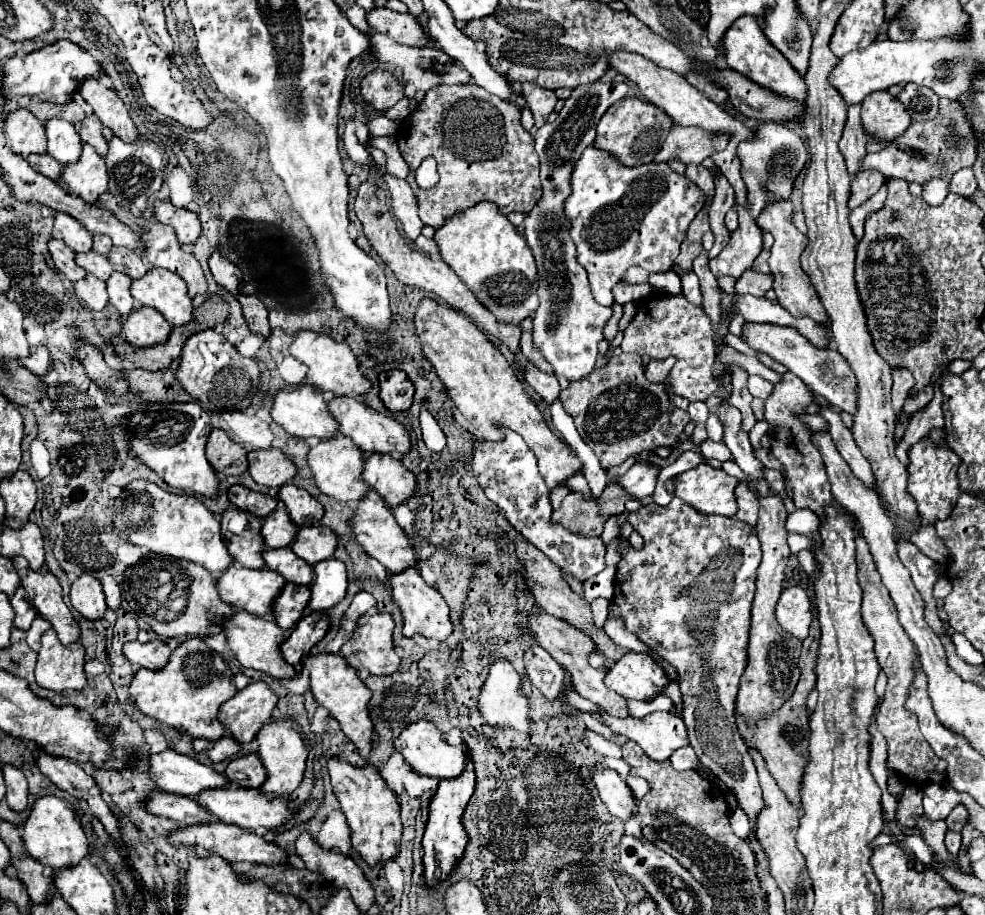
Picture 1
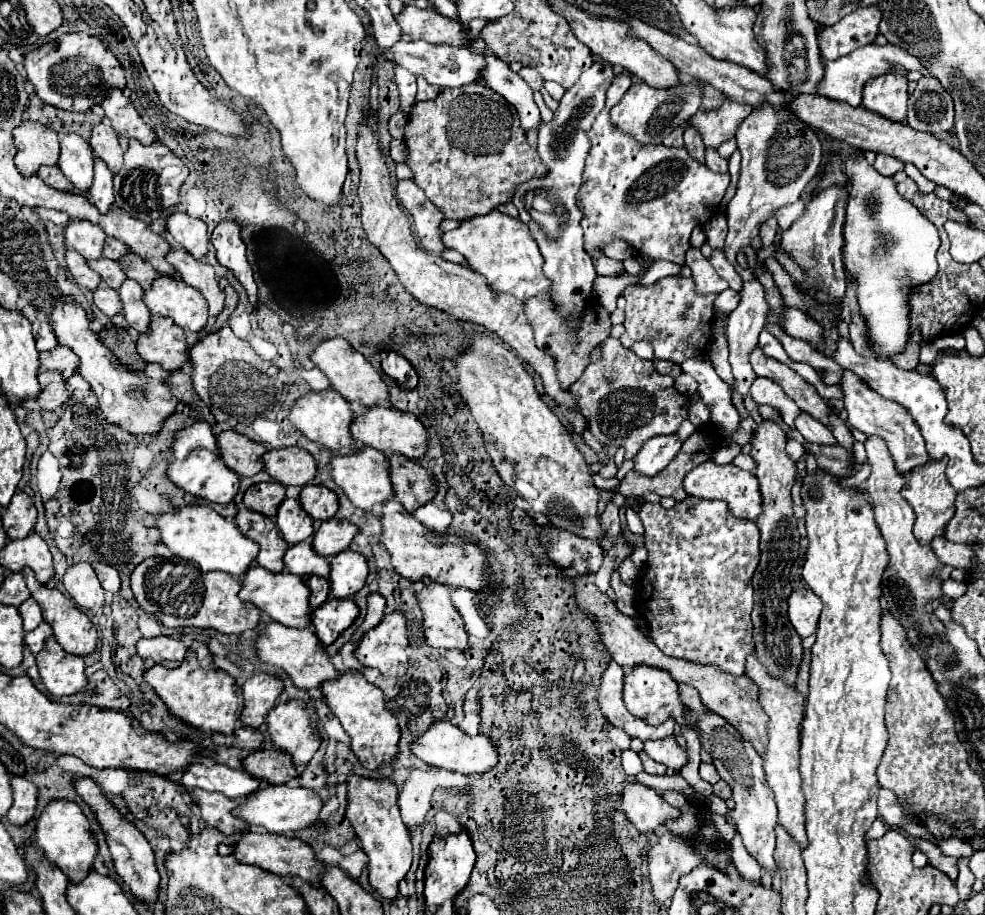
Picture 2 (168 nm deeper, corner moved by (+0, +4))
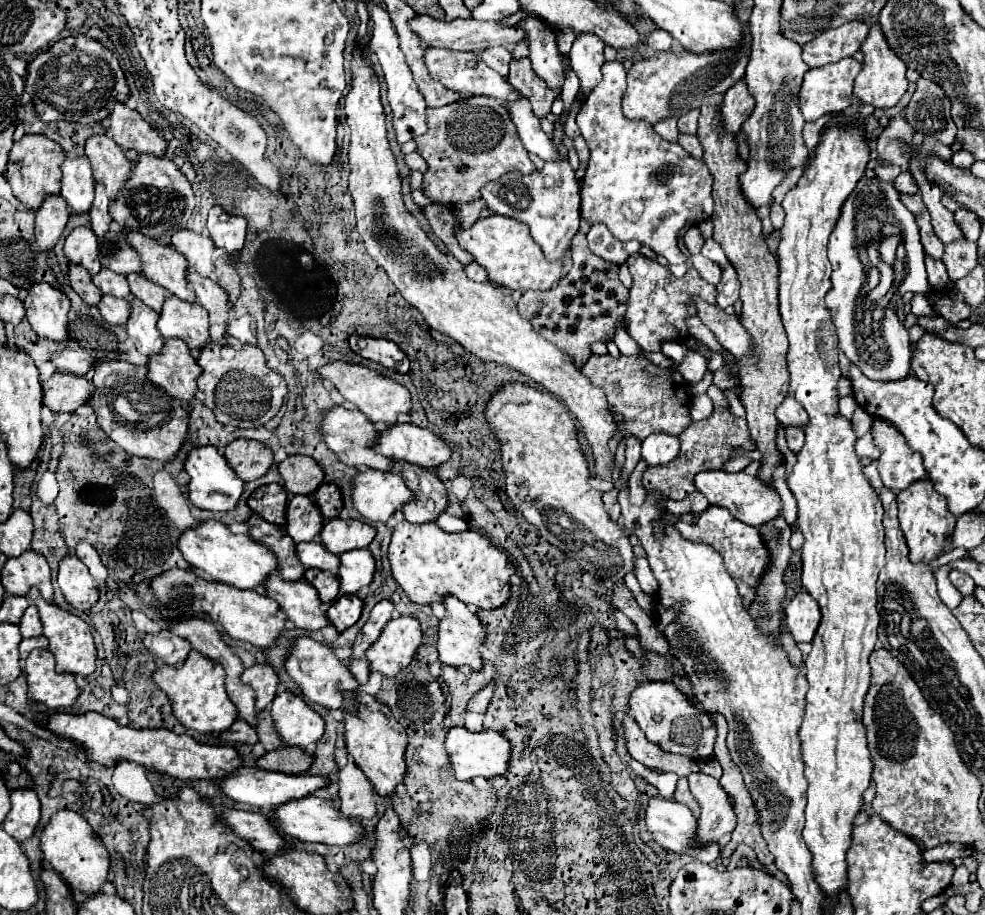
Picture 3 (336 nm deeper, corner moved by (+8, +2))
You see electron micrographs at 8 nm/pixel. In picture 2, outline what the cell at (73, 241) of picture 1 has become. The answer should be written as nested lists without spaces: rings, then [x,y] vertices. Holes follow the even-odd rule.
[[[70,221],[66,227],[66,245],[76,249],[84,259],[102,257],[106,233],[90,221]]]

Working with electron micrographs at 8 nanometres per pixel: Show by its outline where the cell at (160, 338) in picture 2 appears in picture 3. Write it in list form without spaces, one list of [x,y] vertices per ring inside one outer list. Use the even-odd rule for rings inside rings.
[[[168,339],[158,355],[148,361],[148,379],[168,391],[174,399],[194,401],[198,391],[200,367],[190,349],[180,339]]]

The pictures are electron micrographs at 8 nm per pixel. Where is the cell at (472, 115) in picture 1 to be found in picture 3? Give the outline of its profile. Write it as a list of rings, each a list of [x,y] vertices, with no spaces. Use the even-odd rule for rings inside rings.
[[[466,97],[440,109],[428,109],[428,133],[416,137],[418,153],[428,163],[424,191],[432,199],[448,205],[472,203],[480,199],[480,189],[510,171],[530,175],[536,167],[518,139],[508,109],[490,97]]]

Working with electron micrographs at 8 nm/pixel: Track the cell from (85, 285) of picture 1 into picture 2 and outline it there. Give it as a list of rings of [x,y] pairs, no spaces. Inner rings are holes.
[[[104,283],[98,285],[98,289],[92,293],[92,299],[94,299],[94,305],[108,317],[122,311],[122,301],[118,297],[118,291],[108,289],[108,285],[104,285]]]

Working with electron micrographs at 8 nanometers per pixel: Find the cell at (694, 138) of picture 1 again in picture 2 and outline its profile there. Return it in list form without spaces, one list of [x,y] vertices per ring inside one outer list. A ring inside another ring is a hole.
[[[726,101],[720,109],[716,111],[698,111],[696,115],[686,121],[684,129],[692,127],[700,133],[706,149],[716,149],[720,143],[732,139],[742,125],[742,121],[752,113],[752,107]]]

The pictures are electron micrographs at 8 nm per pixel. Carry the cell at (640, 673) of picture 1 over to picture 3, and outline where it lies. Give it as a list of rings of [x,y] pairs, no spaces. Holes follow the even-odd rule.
[[[672,681],[642,683],[630,695],[630,715],[636,719],[648,741],[660,745],[666,753],[686,755],[690,759],[710,759],[714,755],[716,725],[708,713],[702,713],[686,693],[682,693]]]

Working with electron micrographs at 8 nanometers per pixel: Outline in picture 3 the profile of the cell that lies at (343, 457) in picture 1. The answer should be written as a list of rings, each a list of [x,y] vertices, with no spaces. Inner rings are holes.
[[[366,469],[354,477],[352,485],[354,507],[370,523],[386,523],[398,509],[402,509],[402,505],[414,499],[412,491],[396,473]]]

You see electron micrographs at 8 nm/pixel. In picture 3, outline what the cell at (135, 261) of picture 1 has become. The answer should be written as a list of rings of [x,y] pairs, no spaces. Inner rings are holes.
[[[126,275],[132,295],[136,299],[140,299],[144,305],[152,307],[154,311],[160,313],[160,307],[164,303],[164,299],[170,297],[170,291],[164,291],[162,287],[156,287],[156,283],[148,281],[144,275]]]

